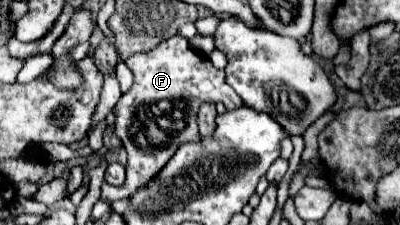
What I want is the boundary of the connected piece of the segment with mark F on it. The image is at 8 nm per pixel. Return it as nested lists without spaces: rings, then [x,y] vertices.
[[[180,34],[162,40],[150,52],[132,54],[126,60],[126,66],[134,72],[134,84],[114,106],[114,134],[122,140],[128,152],[126,184],[122,186],[124,194],[118,198],[148,186],[182,144],[200,140],[198,108],[202,102],[222,102],[228,110],[244,104],[226,84],[224,72],[216,70],[208,58],[194,52],[190,42]]]

